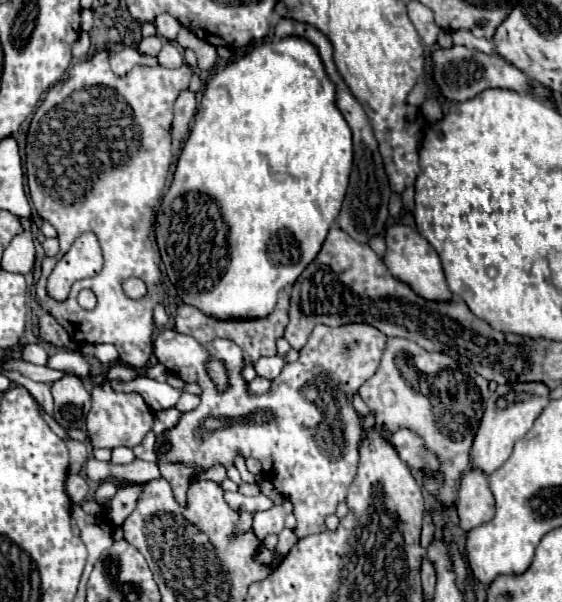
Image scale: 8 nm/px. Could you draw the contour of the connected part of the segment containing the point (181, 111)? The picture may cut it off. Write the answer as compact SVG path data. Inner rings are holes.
M190 89L180 91L180 95L176 97L176 103L174 103L174 123L172 123L172 137L174 137L176 145L188 133L188 125L190 125L194 113L196 113L196 93Z

